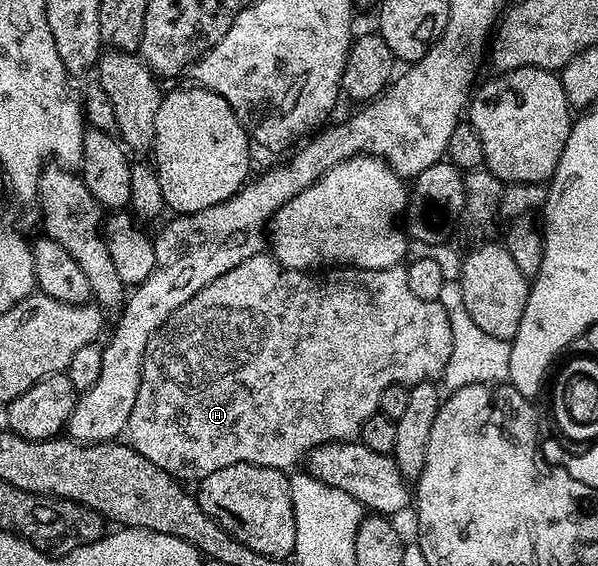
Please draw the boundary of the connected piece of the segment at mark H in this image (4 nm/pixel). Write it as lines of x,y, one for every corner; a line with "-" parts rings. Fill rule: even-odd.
268,254
246,258
238,266
210,282
190,302
174,310
171,318
148,339
144,351
144,361
140,371
138,398
134,398
134,410
130,410
126,429
127,443
142,458
154,462
166,474
176,477
181,482
199,482
214,470
222,466
235,464
257,464
267,468
289,470
296,463
303,461
307,453
320,444
329,444
335,440
345,442
359,437
360,427
366,418
380,410
382,390
395,384
421,384
424,380
435,381
443,377
444,368
450,361
451,328
450,318
438,300
417,298
406,282
406,267
395,268
345,268
333,267
323,274
313,274
299,268
286,268

